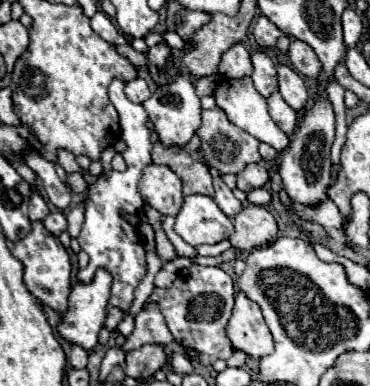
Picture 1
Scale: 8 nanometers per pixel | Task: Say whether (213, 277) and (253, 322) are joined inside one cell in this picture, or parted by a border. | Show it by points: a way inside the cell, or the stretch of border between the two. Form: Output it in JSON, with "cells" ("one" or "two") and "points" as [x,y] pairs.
{"cells":"two","points":[[234,350],[232,343],[228,340],[227,337],[227,325],[230,321],[235,306],[235,297],[237,291]]}

